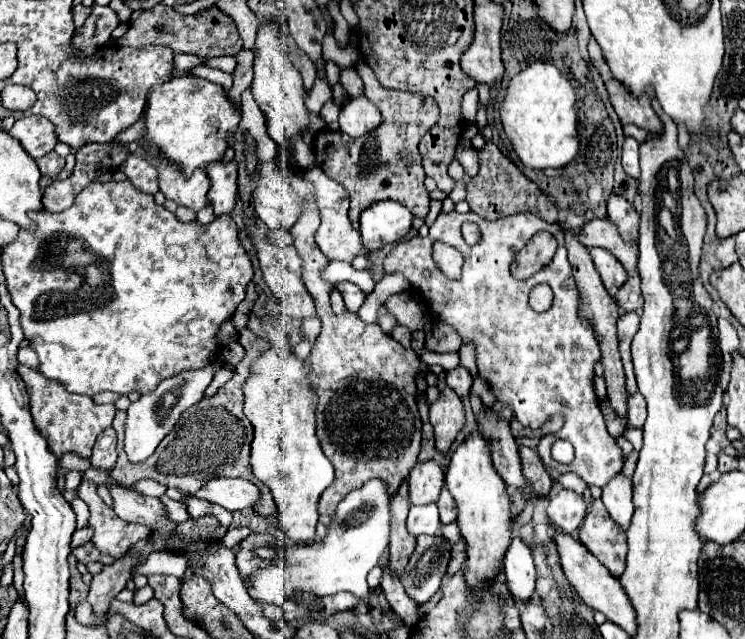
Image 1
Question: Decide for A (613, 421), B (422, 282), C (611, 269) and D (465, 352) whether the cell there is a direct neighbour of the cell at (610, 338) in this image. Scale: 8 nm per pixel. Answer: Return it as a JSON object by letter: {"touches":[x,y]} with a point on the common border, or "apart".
{"A":{"touches":[615,410]},"B":{"touches":[572,270]},"C":{"touches":[597,271]},"D":"apart"}

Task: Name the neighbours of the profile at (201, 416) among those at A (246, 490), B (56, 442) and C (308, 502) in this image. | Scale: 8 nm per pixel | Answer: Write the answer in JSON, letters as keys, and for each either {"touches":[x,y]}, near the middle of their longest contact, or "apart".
{"A":{"touches":[233,477]},"B":{"touches":[113,418]},"C":{"touches":[252,430]}}

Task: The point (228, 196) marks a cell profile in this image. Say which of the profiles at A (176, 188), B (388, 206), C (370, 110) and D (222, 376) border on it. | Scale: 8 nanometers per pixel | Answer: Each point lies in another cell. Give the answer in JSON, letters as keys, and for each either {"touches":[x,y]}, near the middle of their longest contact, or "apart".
{"A":{"touches":[209,182]},"B":"apart","C":"apart","D":"apart"}

